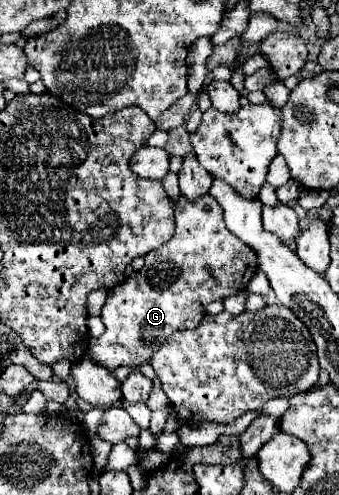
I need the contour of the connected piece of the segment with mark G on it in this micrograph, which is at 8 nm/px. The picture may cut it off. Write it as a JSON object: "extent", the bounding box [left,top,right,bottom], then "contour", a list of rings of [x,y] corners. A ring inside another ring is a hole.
{"extent":[90,194,258,370],"contour":[[[206,194],[196,202],[188,202],[182,196],[174,208],[174,236],[164,246],[146,254],[142,270],[108,288],[108,298],[102,308],[106,332],[90,342],[92,358],[108,370],[148,362],[176,330],[196,328],[210,302],[246,290],[258,270],[256,254],[226,228],[222,208],[214,198]]]}

